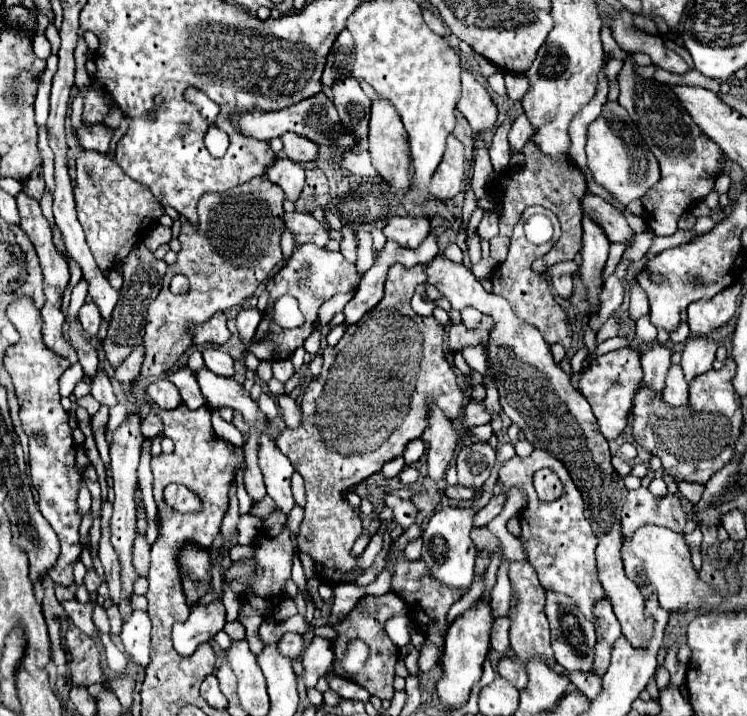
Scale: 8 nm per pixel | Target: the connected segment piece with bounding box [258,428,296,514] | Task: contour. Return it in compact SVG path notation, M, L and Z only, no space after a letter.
M270 430L260 436L260 468L264 474L264 484L268 490L268 496L276 502L278 510L282 514L288 514L294 508L294 496L290 490L290 478L292 478L292 464L290 460L274 446L274 438L270 436Z

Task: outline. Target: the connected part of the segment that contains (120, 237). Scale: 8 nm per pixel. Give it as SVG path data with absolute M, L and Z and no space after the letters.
M78 150L76 154L74 198L78 220L86 232L86 242L100 270L116 268L138 242L142 228L152 222L156 224L164 214L164 208L146 186L124 174L108 154L96 154L90 150Z

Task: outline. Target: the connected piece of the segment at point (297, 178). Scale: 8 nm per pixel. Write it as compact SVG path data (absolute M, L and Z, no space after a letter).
M278 158L266 172L268 180L282 186L284 194L286 194L286 200L292 200L296 202L302 194L302 188L304 188L304 170L288 160L288 158Z

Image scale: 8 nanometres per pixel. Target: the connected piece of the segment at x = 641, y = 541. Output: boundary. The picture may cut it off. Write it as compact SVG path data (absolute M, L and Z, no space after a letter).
M662 526L638 528L630 538L624 538L622 558L624 558L626 576L640 586L644 596L650 596L652 592L656 592L660 606L668 612L690 610L696 606L714 608L722 602L722 596L716 592L710 592L710 586L704 584L694 572L690 562L690 550L684 538L680 538L680 534L668 528L662 528Z

